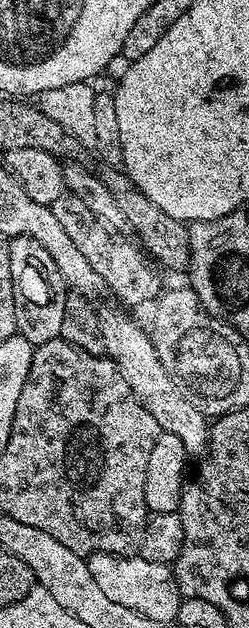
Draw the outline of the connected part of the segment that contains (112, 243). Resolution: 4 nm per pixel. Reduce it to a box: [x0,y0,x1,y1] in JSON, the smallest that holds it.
[48,194,163,305]

